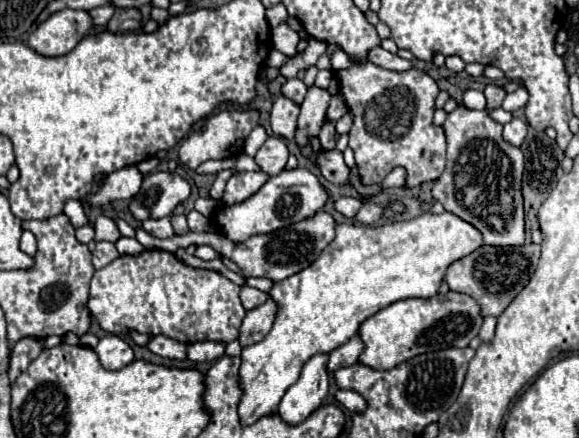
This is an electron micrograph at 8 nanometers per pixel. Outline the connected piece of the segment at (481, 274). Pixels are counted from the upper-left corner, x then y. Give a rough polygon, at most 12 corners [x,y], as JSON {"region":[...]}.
{"region":[[483,245],[451,263],[451,291],[499,317],[531,279],[541,245]]}

